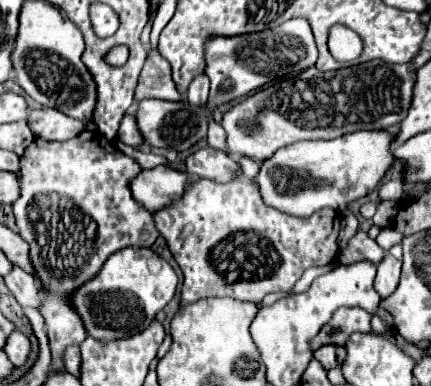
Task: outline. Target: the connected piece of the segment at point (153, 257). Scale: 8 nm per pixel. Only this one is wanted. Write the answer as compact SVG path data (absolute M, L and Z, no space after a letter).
M128 247L112 253L98 275L72 295L72 307L76 307L86 333L96 341L108 343L144 331L156 319L158 311L170 303L176 293L176 285L178 275L166 259L150 247Z

